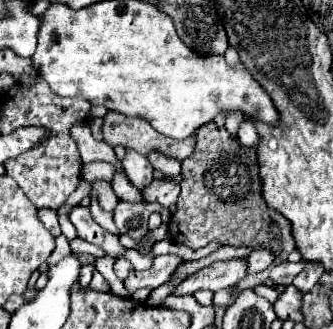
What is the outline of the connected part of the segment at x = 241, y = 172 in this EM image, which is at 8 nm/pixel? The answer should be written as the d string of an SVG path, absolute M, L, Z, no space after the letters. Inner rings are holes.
M209 123L197 131L197 145L181 163L181 195L177 199L177 211L169 221L171 241L177 245L187 245L189 249L201 249L211 241L219 245L259 245L273 251L273 255L281 255L281 243L271 239L271 217L267 213L267 203L261 195L261 177L259 177L259 161L255 149L243 147L237 137L229 135L225 129L217 129L215 123Z

